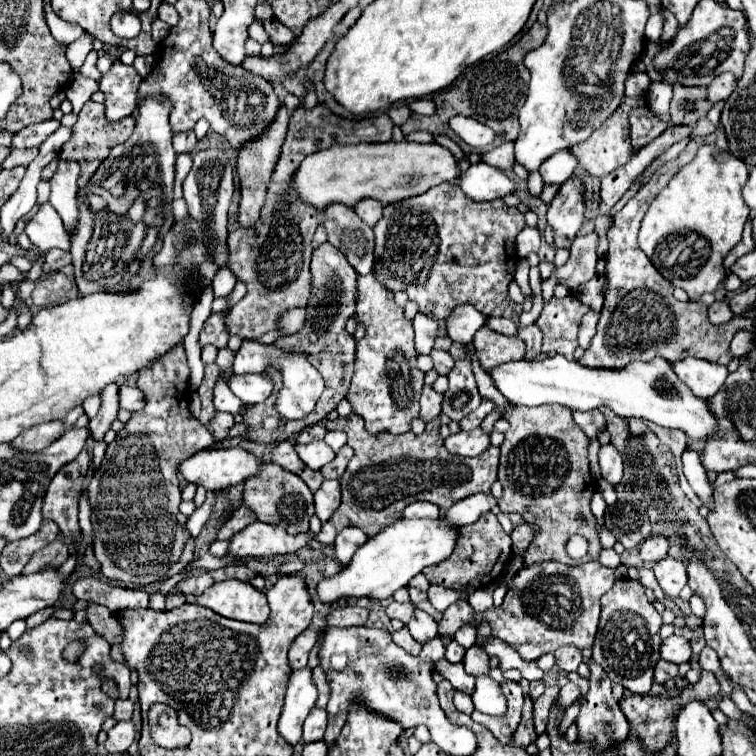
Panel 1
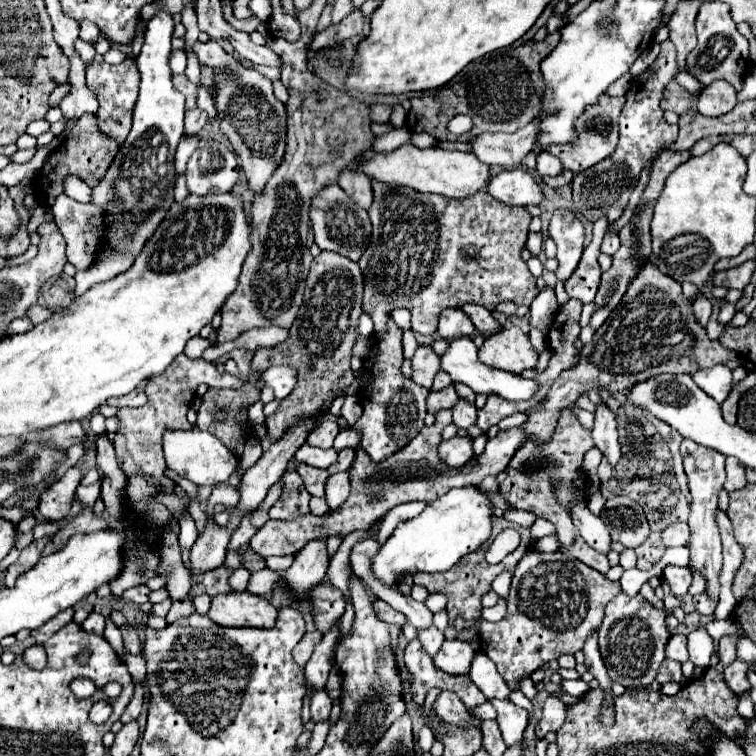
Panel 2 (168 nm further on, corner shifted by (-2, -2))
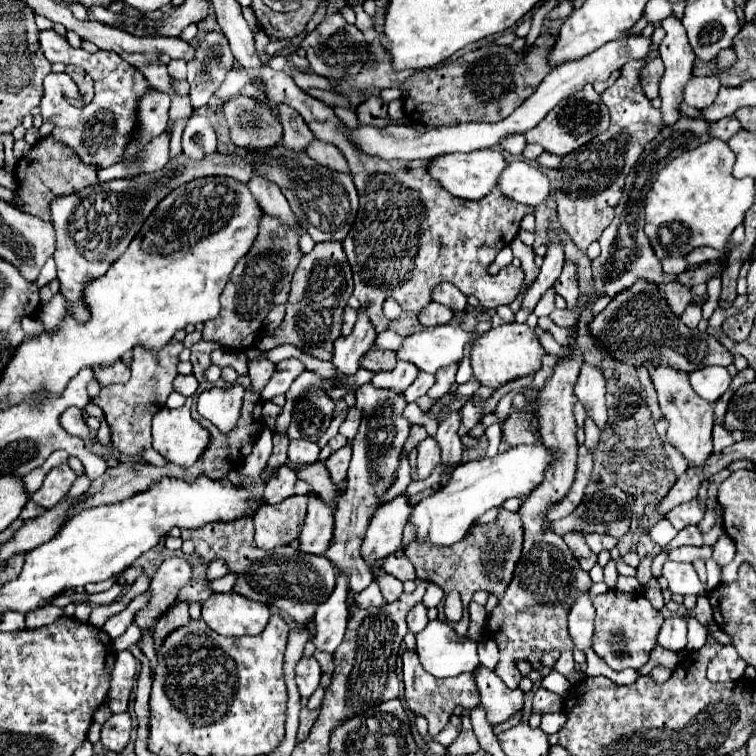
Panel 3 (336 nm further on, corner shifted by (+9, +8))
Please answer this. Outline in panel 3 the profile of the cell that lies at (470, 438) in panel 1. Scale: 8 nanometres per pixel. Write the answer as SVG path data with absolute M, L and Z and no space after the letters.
M426 438L418 444L418 458L416 458L416 476L418 480L426 480L434 466L440 464L440 448L436 446L434 438Z

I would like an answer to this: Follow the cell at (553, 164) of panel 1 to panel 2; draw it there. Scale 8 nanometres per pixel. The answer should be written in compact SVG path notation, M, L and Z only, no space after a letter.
M543 152L537 156L537 172L539 172L539 176L555 176L555 174L563 172L563 164L553 154Z

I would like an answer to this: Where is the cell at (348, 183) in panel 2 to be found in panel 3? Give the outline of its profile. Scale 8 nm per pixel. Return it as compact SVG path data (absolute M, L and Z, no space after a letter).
M312 140L312 144L308 144L308 148L306 148L306 154L322 166L328 166L328 168L340 170L340 172L348 172L348 162L334 144L328 144L322 140Z

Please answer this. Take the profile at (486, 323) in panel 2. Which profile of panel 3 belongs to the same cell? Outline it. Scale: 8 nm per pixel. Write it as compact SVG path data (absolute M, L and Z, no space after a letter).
M438 284L432 290L432 300L448 306L452 310L464 310L466 308L466 296L452 284Z

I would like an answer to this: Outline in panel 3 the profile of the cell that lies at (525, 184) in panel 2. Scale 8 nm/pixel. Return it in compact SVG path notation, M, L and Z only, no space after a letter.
M522 160L510 162L506 166L498 178L498 188L504 192L504 196L528 206L542 204L550 194L548 176Z

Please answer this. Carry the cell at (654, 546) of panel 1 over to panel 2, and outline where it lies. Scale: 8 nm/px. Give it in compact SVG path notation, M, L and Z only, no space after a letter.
M671 524L663 530L661 542L663 546L685 546L689 540L689 526L687 524Z

